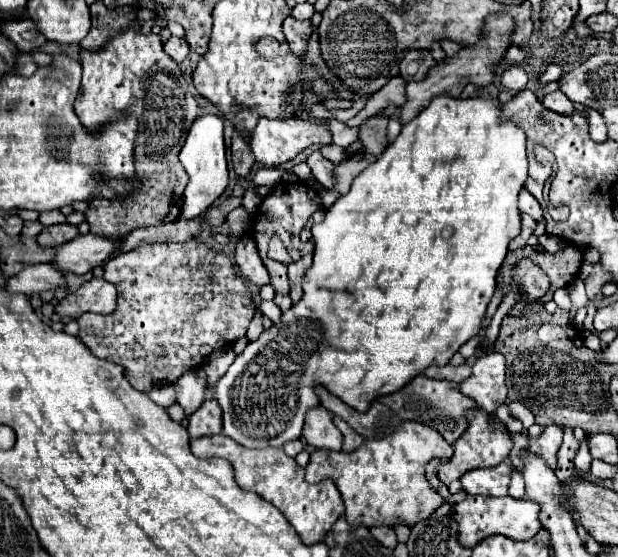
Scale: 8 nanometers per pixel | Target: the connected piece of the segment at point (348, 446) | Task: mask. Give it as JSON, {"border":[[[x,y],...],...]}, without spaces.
{"border":[[[333,417],[333,423],[339,427],[339,431],[343,433],[343,449],[345,451],[351,451],[351,449],[357,449],[365,439],[351,427],[351,425],[347,425],[341,417]]]}

